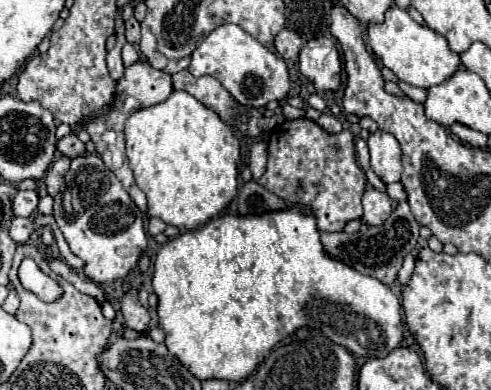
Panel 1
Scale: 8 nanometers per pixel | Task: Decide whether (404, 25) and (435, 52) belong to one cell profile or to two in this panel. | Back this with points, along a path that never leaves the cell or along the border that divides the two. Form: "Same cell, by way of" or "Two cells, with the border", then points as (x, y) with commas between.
Same cell, by way of (422, 35)

